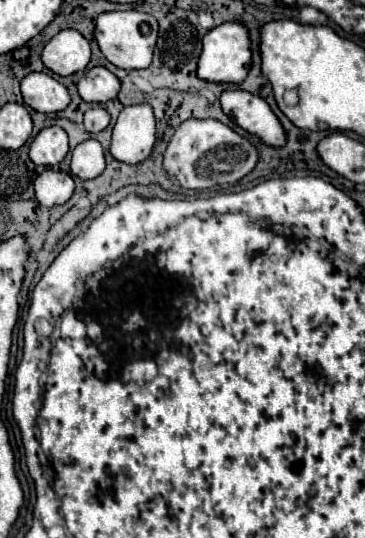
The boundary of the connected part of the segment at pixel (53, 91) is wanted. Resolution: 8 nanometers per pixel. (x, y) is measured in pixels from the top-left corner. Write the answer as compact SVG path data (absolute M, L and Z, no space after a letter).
M31 72L21 80L21 94L27 106L43 114L55 114L69 106L67 88L43 72Z

